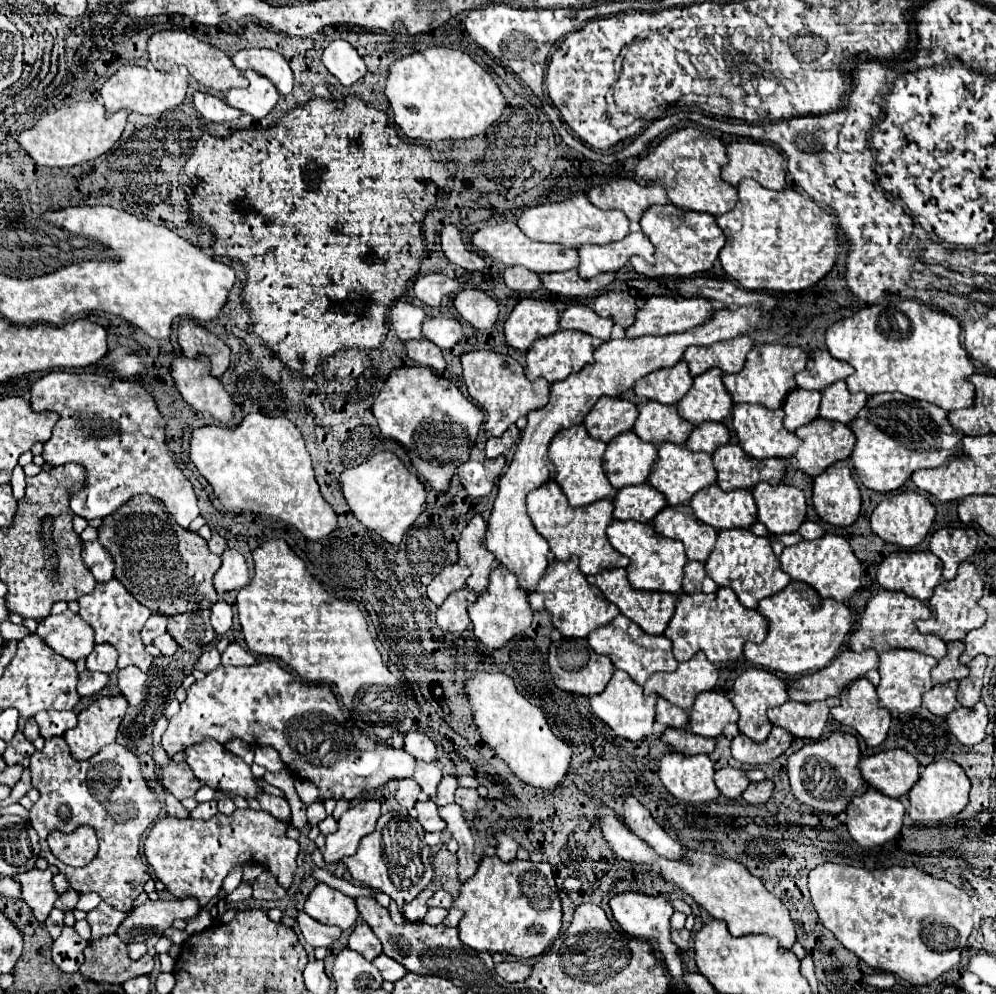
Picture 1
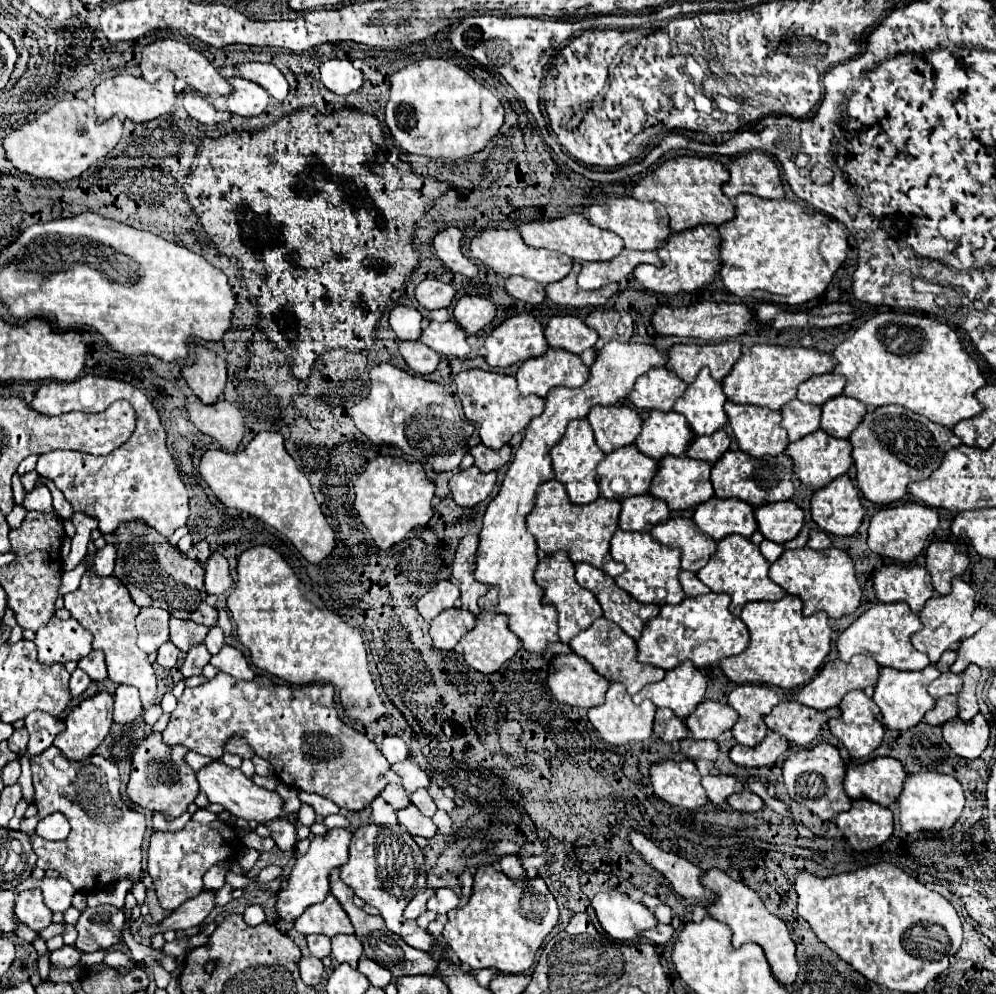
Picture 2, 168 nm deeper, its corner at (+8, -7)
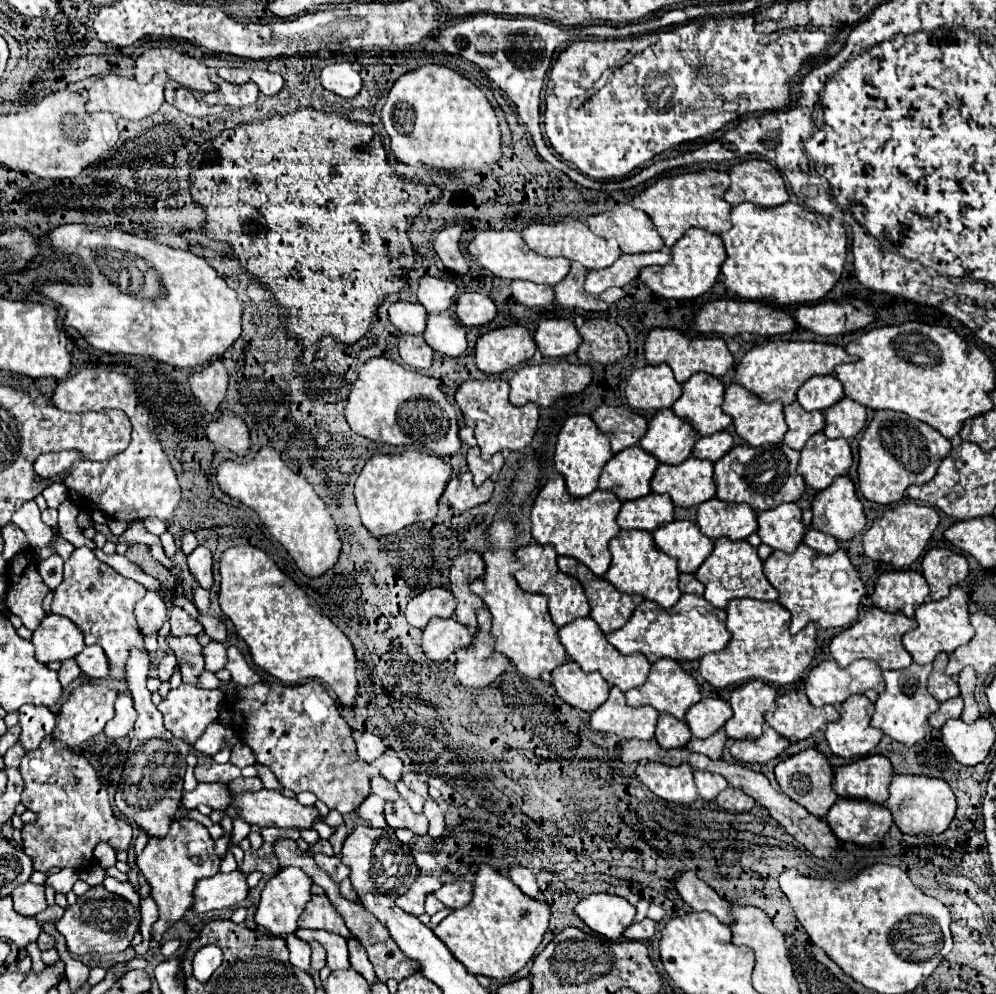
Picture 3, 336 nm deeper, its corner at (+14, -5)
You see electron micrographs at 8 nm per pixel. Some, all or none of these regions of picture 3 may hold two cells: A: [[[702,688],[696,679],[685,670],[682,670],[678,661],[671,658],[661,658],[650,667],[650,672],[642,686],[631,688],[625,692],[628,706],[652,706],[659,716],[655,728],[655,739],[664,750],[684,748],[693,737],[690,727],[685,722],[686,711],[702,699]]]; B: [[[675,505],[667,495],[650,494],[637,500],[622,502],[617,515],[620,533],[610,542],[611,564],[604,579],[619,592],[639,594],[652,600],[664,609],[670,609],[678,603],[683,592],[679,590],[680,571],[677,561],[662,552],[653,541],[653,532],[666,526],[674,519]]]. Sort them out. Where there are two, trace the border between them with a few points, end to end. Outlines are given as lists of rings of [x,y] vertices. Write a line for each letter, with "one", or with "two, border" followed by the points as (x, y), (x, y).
A: two, border (659, 714), (669, 713), (673, 717), (684, 721)
B: two, border (621, 529), (645, 529), (652, 533)

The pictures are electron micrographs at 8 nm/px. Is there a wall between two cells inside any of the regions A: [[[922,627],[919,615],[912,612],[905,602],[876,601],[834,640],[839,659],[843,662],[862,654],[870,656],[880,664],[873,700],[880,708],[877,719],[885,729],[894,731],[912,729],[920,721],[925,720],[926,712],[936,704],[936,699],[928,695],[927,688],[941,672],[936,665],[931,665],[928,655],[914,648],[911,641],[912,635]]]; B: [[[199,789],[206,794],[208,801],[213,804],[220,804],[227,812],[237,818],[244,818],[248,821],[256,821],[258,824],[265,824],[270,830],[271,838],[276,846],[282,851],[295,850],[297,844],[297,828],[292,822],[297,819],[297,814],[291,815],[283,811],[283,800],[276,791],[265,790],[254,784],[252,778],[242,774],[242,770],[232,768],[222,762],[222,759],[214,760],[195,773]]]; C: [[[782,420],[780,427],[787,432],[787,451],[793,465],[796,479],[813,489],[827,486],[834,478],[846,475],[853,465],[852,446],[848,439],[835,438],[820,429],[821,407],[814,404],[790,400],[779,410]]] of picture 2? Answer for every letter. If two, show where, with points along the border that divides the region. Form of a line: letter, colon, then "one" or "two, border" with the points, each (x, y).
A: two, border (930, 665), (922, 669), (910, 670), (897, 669), (887, 665), (880, 666)
B: two, border (292, 821), (286, 818), (274, 818), (264, 823)
C: two, border (819, 429), (804, 436), (789, 442)

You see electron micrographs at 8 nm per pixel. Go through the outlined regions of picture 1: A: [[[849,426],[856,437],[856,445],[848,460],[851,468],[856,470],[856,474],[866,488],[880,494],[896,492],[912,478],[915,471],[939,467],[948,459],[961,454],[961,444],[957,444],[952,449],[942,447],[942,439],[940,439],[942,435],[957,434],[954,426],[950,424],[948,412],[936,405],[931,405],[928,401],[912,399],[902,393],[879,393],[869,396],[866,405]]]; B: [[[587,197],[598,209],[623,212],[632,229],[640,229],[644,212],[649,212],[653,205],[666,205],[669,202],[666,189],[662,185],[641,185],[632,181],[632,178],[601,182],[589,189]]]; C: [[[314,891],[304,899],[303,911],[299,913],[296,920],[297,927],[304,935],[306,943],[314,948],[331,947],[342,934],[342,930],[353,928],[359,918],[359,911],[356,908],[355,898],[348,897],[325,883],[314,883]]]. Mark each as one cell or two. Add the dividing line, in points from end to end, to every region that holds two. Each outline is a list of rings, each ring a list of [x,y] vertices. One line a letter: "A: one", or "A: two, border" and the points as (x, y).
A: one
B: one
C: two, border (303, 909), (309, 916), (319, 922), (334, 924), (341, 930)

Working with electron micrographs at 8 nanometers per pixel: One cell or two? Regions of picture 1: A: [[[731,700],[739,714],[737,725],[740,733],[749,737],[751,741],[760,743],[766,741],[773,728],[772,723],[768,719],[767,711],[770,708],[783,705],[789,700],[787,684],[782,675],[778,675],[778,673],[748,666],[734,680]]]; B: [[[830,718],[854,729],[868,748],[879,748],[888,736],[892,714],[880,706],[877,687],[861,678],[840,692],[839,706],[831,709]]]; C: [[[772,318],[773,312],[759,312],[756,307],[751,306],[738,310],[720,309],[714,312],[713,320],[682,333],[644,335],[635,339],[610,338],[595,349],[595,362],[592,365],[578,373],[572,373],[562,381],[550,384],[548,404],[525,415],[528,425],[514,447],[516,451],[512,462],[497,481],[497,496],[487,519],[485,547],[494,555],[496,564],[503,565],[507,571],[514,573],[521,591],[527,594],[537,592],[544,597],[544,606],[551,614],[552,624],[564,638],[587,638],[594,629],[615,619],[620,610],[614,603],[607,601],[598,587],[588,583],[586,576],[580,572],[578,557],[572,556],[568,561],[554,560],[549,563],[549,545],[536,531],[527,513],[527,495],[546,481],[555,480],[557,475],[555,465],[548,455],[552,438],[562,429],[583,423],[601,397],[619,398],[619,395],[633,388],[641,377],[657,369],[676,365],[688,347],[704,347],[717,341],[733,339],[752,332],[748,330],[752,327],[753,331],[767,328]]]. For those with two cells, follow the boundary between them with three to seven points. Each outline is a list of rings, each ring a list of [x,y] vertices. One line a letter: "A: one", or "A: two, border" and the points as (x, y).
A: one
B: one
C: two, border (549, 563), (546, 572), (537, 582), (534, 588), (535, 591)

